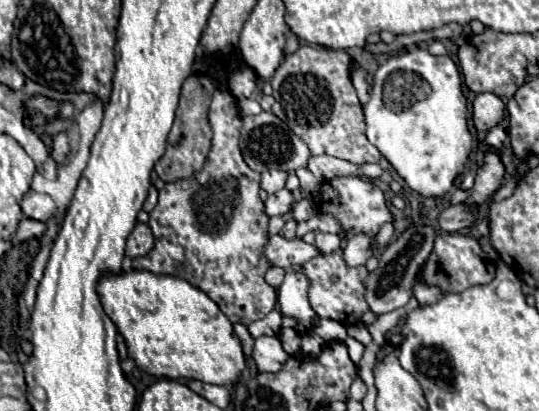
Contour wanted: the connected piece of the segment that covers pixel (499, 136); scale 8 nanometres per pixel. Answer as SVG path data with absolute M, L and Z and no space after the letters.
M505 119L503 123L499 123L497 127L493 127L493 129L487 133L485 141L487 141L487 145L491 147L491 151L497 151L497 149L503 145L503 141L507 139L507 129L509 129L509 123L507 123L507 119Z

